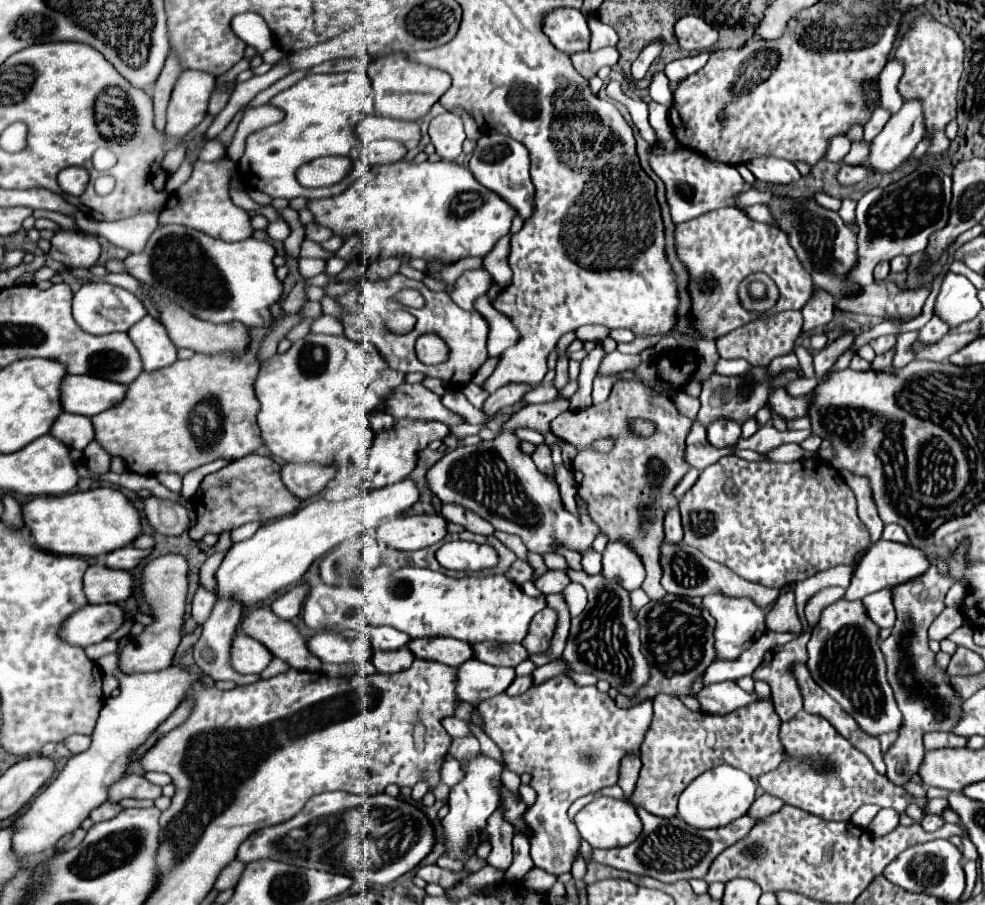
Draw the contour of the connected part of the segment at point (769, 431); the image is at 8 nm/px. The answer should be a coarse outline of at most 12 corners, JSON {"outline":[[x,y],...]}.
{"outline":[[766,423],[736,449],[770,451],[782,443],[802,443],[811,429],[778,431]]}

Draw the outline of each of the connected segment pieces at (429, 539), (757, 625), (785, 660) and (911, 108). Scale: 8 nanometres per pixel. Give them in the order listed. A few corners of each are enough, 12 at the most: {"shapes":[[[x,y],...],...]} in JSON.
{"shapes":[[[406,515],[376,529],[378,543],[418,551],[446,535],[440,515]],[[706,595],[714,661],[734,661],[766,632],[748,597]],[[802,633],[764,655],[764,679],[782,721],[802,711],[794,663],[806,665]],[[908,101],[870,143],[868,165],[896,171],[920,143],[924,115]]]}

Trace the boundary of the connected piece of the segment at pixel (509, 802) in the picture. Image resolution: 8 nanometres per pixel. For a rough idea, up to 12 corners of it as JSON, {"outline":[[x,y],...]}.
{"outline":[[502,789],[502,807],[518,831],[528,833],[524,801]]}

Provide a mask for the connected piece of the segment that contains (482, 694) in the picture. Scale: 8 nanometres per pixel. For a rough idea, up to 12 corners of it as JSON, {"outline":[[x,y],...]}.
{"outline":[[478,659],[456,667],[456,695],[472,705],[508,689],[516,673]]}

